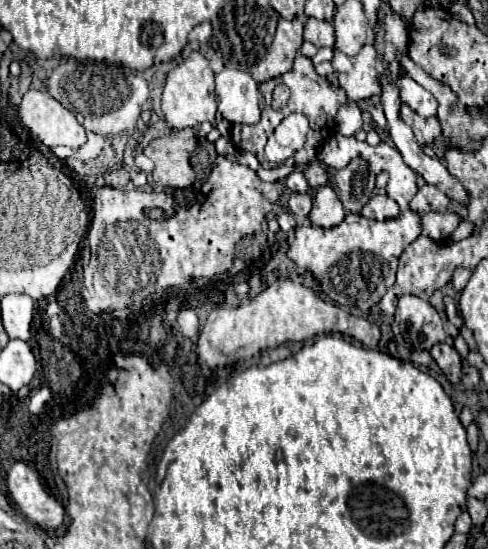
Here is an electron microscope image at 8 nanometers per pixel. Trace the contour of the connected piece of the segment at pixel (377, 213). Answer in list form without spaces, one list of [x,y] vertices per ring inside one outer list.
[[[374,195],[362,209],[360,209],[360,215],[368,217],[368,219],[390,219],[390,217],[396,217],[400,213],[398,205],[388,197],[388,195]]]

